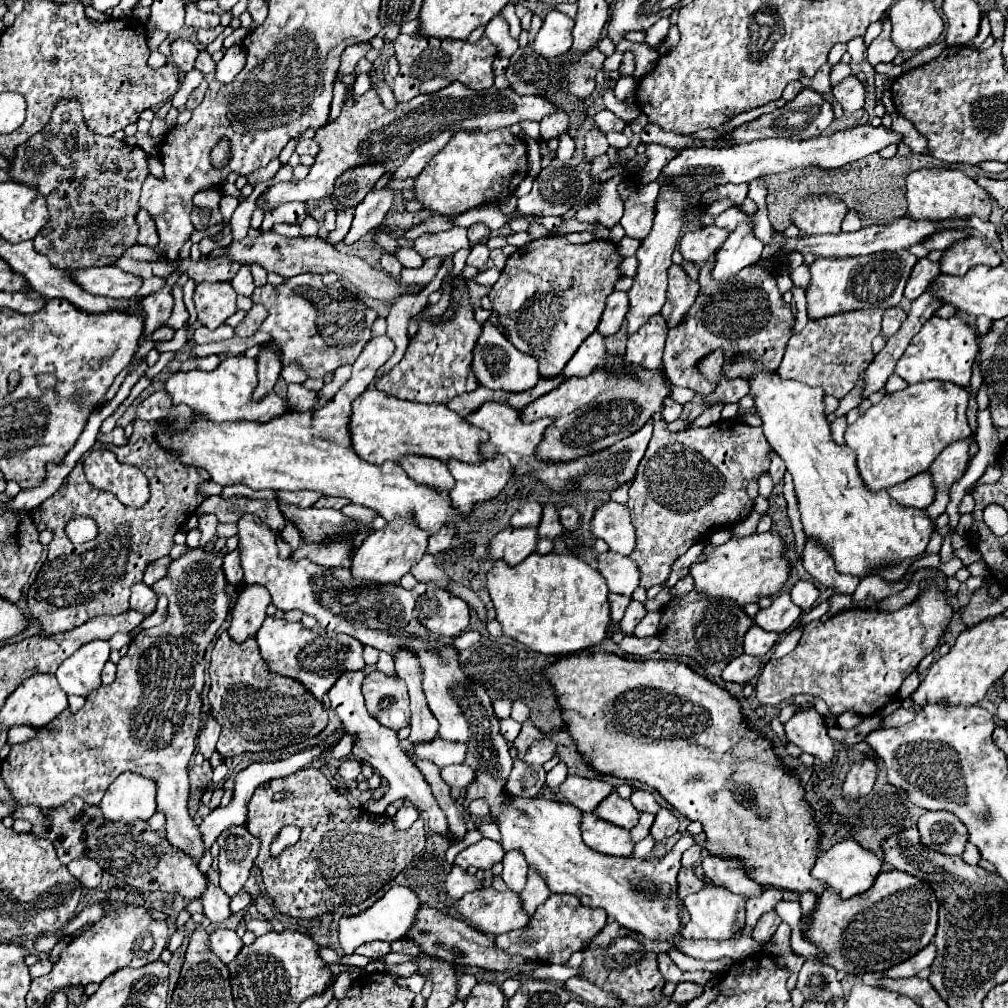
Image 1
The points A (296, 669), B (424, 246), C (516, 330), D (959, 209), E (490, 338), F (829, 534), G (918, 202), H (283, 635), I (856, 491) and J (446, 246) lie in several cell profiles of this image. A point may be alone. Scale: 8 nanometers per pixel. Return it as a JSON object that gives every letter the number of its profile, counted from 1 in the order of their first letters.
{"A":1,"B":2,"C":3,"D":4,"E":5,"F":6,"G":4,"H":1,"I":6,"J":2}

